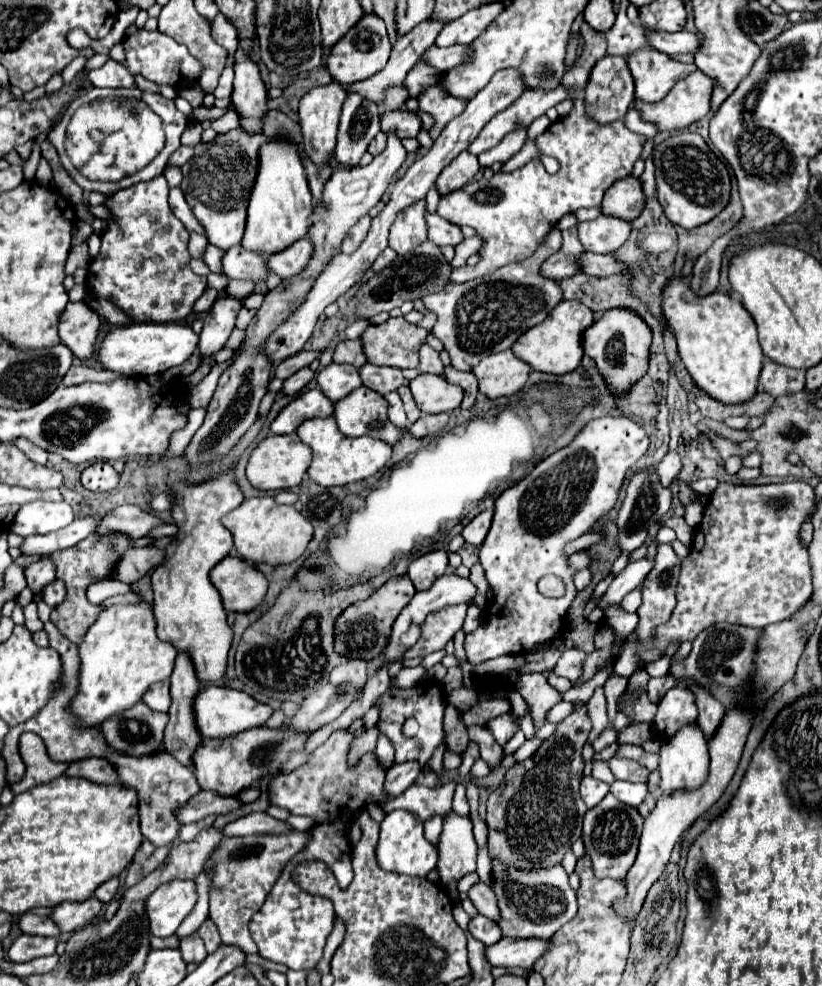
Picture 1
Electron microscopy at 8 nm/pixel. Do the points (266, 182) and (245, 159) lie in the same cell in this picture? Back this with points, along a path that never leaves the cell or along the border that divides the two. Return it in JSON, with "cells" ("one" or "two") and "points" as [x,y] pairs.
{"cells":"two","points":[[241,245],[247,223],[248,203],[260,166],[259,152],[271,140]]}

